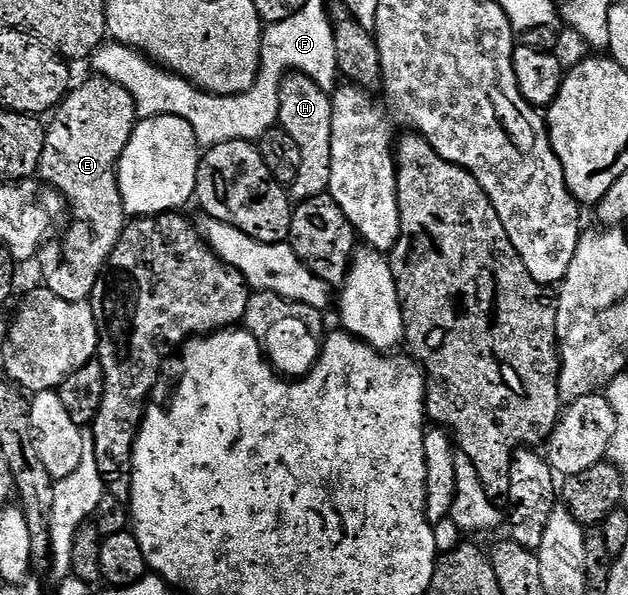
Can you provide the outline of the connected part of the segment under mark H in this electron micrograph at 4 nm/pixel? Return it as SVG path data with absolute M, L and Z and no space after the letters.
M291 73L282 80L279 91L280 113L278 123L281 130L294 138L300 145L300 161L302 172L292 185L292 195L295 200L311 199L317 195L329 192L334 181L334 166L332 165L332 95L324 90L312 77Z

